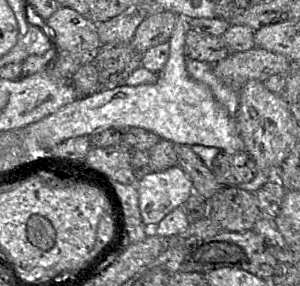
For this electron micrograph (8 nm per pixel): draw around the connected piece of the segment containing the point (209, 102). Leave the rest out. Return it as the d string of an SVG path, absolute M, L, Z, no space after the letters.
M178 15L172 36L170 52L164 68L153 84L104 88L92 95L78 97L55 113L22 128L28 157L36 157L44 150L51 150L67 139L90 136L98 130L115 128L125 130L142 128L156 134L160 139L187 146L216 147L234 153L244 151L235 119L229 115L214 97L210 88L194 80L187 72L185 61L185 38L189 20Z

